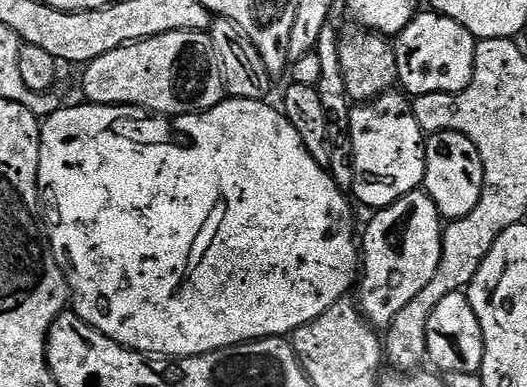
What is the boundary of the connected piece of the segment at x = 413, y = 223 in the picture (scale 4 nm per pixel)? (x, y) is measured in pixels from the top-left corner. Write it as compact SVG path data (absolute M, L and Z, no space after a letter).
M414 191L397 199L391 206L378 210L375 218L367 225L367 230L361 233L361 276L357 281L357 304L360 313L368 325L376 330L386 330L393 323L393 318L429 284L429 279L437 275L437 267L441 263L443 250L444 222L441 220L433 199L429 199L426 191Z

